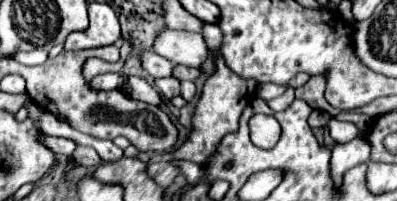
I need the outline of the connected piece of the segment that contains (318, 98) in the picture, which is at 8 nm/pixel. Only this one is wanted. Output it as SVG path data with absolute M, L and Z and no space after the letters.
M323 75L311 77L303 87L295 89L295 97L297 97L297 99L303 99L309 107L313 107L313 109L317 109L317 111L325 111L325 113L329 113L331 117L335 117L338 114L337 110L329 105L329 103L325 101L325 97L323 97L323 93L325 93L325 79L327 79L327 77L323 77Z

